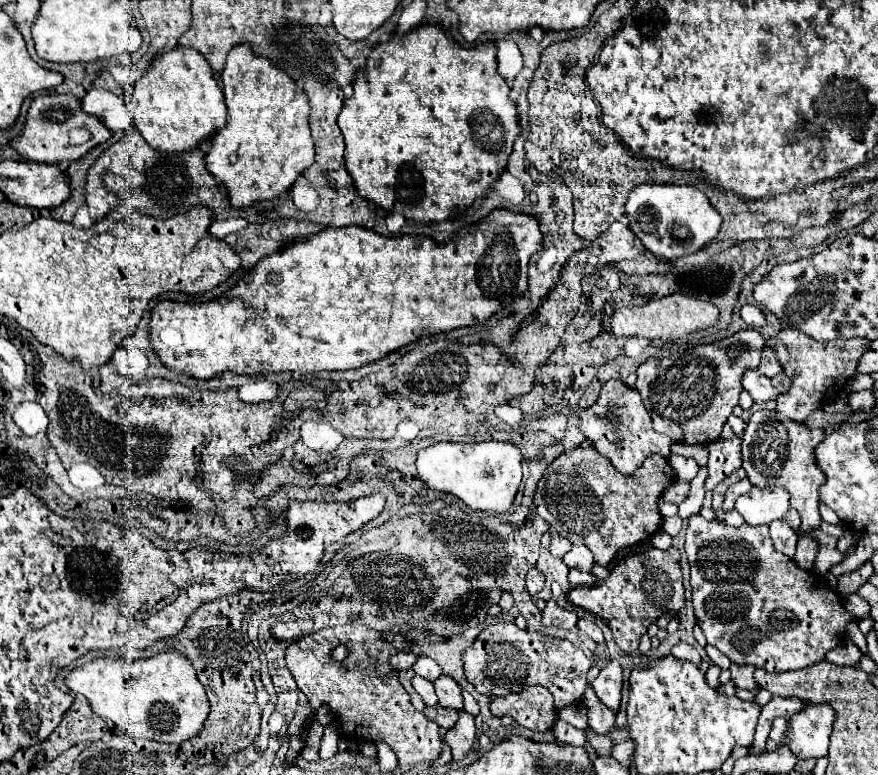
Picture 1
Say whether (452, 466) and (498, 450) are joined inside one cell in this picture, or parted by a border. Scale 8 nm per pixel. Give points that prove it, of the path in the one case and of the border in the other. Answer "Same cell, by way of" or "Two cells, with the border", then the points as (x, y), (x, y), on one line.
Same cell, by way of (475, 457)

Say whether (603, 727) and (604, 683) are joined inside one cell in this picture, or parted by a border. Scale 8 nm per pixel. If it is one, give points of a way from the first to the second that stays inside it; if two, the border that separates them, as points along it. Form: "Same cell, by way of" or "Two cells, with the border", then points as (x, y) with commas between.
Two cells, with the border (589, 686), (592, 686), (594, 688), (594, 691), (596, 692), (598, 699), (602, 701), (604, 705), (607, 705), (608, 709), (611, 709), (615, 714)

